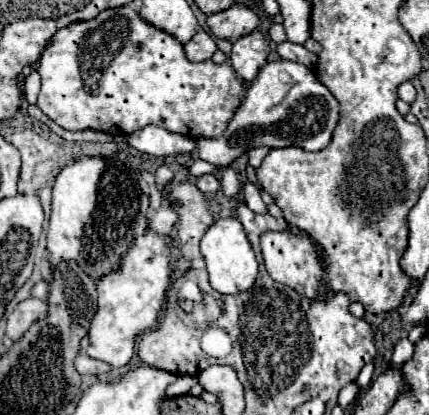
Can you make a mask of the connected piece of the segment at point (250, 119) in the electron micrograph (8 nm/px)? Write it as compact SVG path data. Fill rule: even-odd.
M269 61L261 67L257 79L247 89L245 101L235 111L235 117L227 125L219 139L199 139L199 159L209 161L217 167L231 165L237 157L255 147L281 149L301 147L305 151L321 151L329 145L333 129L339 121L339 101L319 81L317 73L295 61ZM293 87L293 101L291 101ZM307 107L307 111L303 111Z

